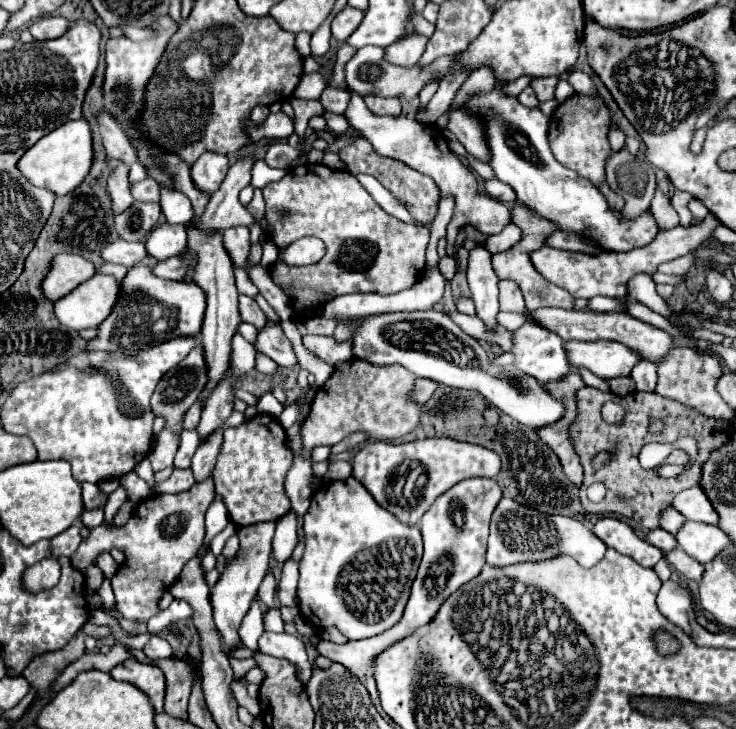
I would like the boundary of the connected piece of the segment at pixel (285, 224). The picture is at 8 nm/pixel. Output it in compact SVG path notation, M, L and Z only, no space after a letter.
M299 164L299 166L295 166L295 170L287 172L279 182L267 184L267 186L263 188L263 196L265 196L265 202L267 202L267 220L269 220L269 224L273 226L273 236L271 236L271 238L273 238L273 242L275 242L277 246L289 246L291 242L295 242L295 240L299 240L299 238L303 238L303 236L321 238L321 240L325 242L325 246L327 246L327 254L325 254L317 264L313 264L313 266L301 266L301 268L297 268L297 266L287 266L287 264L273 264L273 268L271 268L271 276L273 276L273 282L275 282L275 284L279 284L281 288L293 288L293 290L291 290L291 304L293 304L295 314L303 314L303 312L307 312L307 310L319 308L321 302L319 302L319 298L315 298L315 292L317 292L317 290L327 292L327 294L337 294L337 296L339 296L339 294L349 294L349 292L395 294L395 292L401 292L401 290L413 286L413 284L419 280L419 276L425 272L425 250L427 250L427 242L429 242L429 228L425 228L425 226L415 226L415 224L405 224L405 222L397 220L395 216L389 216L389 214L373 200L373 196L359 184L359 180L357 180L353 174L349 174L349 172L331 170L331 168L323 166L323 164Z

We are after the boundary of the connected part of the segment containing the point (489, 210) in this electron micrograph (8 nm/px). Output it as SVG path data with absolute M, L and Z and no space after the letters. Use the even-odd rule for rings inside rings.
M353 92L353 98L349 102L349 108L345 110L345 116L347 116L347 122L351 124L351 128L355 128L365 140L369 140L379 156L387 156L387 158L409 164L413 170L431 176L437 182L441 196L447 196L447 194L455 196L455 200L457 200L455 214L453 214L453 220L447 226L447 254L449 256L455 254L455 242L457 242L459 228L475 226L479 232L491 236L491 234L501 232L511 222L511 212L503 202L493 200L491 196L481 196L477 192L477 178L449 150L445 134L439 126L419 124L413 118L405 118L405 116L397 116L397 118L395 116L375 116L365 106L363 98L355 92Z

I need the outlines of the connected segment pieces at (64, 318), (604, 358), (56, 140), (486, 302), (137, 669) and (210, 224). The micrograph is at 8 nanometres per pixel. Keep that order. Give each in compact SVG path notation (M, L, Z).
M95 274L85 284L55 302L55 316L71 330L99 328L119 300L119 282L109 274Z
M599 340L599 342L567 342L565 350L569 354L569 360L573 368L585 366L599 378L619 378L619 376L629 376L633 366L639 364L639 356L631 352L631 348L619 344L619 342L609 342L609 340Z
M79 118L79 120L71 120L63 126L59 126L51 134L43 136L43 140L39 140L31 150L27 150L23 154L23 158L19 160L19 170L33 186L47 188L47 190L55 192L57 196L63 196L63 194L75 190L85 180L85 176L91 170L91 164L93 164L91 126L85 118Z
M477 244L469 252L469 268L467 268L467 280L471 288L471 296L477 306L479 318L487 324L487 328L495 328L497 312L499 312L499 298L497 298L497 274L491 266L491 254Z
M129 658L117 664L111 670L111 676L121 682L131 682L139 690L143 690L157 712L163 712L163 698L165 698L165 676L163 670L151 664L141 664L135 658Z
M245 156L233 164L221 184L221 188L209 198L205 212L193 222L193 226L205 232L223 232L231 226L251 226L255 224L253 214L239 202L239 190L251 180L251 168L255 160Z

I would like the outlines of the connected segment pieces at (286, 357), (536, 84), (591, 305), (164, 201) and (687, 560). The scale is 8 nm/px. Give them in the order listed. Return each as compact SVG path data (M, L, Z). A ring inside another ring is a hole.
M267 326L267 328L259 330L255 348L257 348L257 352L267 354L271 360L275 360L283 368L293 368L297 364L291 342L285 338L281 326Z
M551 76L551 78L535 78L531 88L535 90L539 102L545 102L545 100L553 100L555 96L555 86L557 86L559 78L557 76Z
M591 298L587 302L587 308L589 310L595 310L595 312L625 312L625 306L621 308L621 304L615 300L615 298Z
M161 188L161 210L169 224L187 224L193 218L191 200L183 196L183 192L175 192L171 188Z
M675 548L675 550L667 552L665 558L667 558L667 562L669 562L669 564L679 572L679 574L683 574L683 576L689 578L689 580L699 582L701 576L703 576L703 572L705 572L703 564L699 564L695 558L687 556L681 548Z

